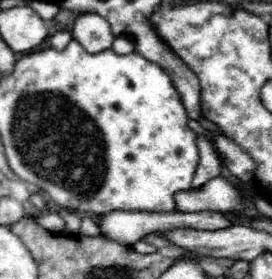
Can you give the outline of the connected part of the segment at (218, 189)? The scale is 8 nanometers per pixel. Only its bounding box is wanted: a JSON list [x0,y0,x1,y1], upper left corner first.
[174,176,242,212]

